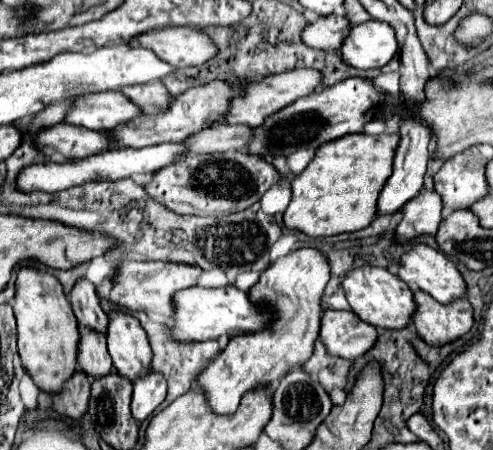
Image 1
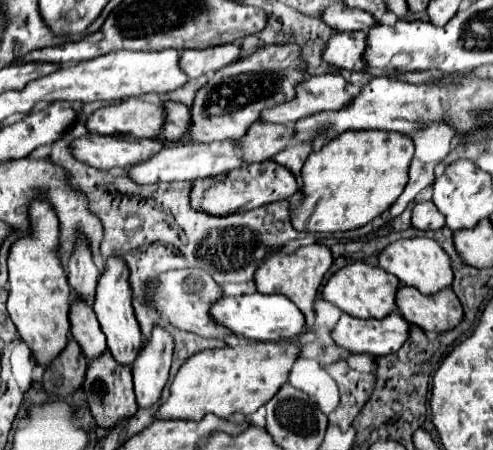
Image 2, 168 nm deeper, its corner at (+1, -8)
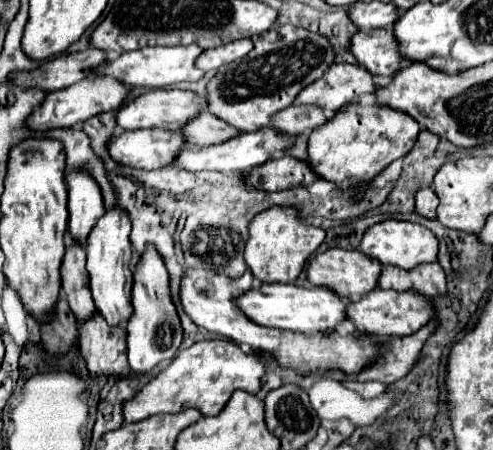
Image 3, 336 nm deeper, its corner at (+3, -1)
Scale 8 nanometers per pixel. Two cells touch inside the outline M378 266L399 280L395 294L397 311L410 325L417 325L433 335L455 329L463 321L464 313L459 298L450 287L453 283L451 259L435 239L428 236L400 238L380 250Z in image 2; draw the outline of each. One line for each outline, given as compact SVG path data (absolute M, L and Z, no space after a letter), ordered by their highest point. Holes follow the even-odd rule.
M416 236L414 238L400 238L380 250L377 257L378 266L384 271L396 276L400 285L407 285L421 291L424 295L436 295L453 283L451 259L443 251L441 245L435 239L428 236Z
M399 285L395 302L397 311L410 325L417 325L431 335L455 329L464 317L461 302L451 287L436 295L424 295L415 288Z

